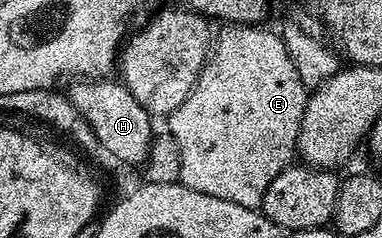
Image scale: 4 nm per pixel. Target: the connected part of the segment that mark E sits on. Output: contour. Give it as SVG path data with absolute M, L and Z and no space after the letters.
M261 24L226 25L222 29L225 31L222 34L220 31L216 35L211 47L209 60L206 62L203 72L195 84L195 88L191 88L187 100L183 100L183 104L179 104L179 108L175 108L175 112L168 115L167 118L167 122L169 122L169 126L167 126L168 133L172 134L179 144L179 152L181 153L181 177L179 179L181 185L191 188L195 192L217 194L219 200L231 200L231 204L243 204L254 208L260 207L263 194L267 192L267 187L270 186L271 180L275 180L275 176L279 176L279 172L283 172L288 166L294 165L295 155L297 154L297 141L301 131L301 121L305 111L305 99L307 97L307 87L303 84L303 80L299 80L299 72L287 52L284 37L278 31L276 34L273 30L264 30L265 28Z

